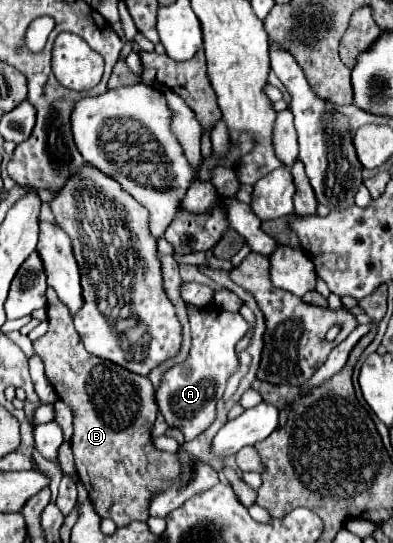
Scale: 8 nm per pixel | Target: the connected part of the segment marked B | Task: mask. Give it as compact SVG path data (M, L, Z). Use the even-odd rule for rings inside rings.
M47 288L47 320L47 334L37 338L33 348L45 364L45 376L57 396L73 408L75 432L71 448L89 500L101 518L111 518L117 526L127 526L133 520L147 522L151 494L167 488L181 470L175 454L161 452L153 446L151 428L157 418L153 384L147 376L91 356L73 328L73 316L69 316L69 310L59 302L53 288ZM89 382L91 398L87 392Z

